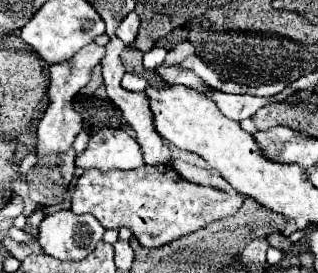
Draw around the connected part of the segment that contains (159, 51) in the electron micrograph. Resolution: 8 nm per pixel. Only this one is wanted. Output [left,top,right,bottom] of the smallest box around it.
[143,47,167,69]

